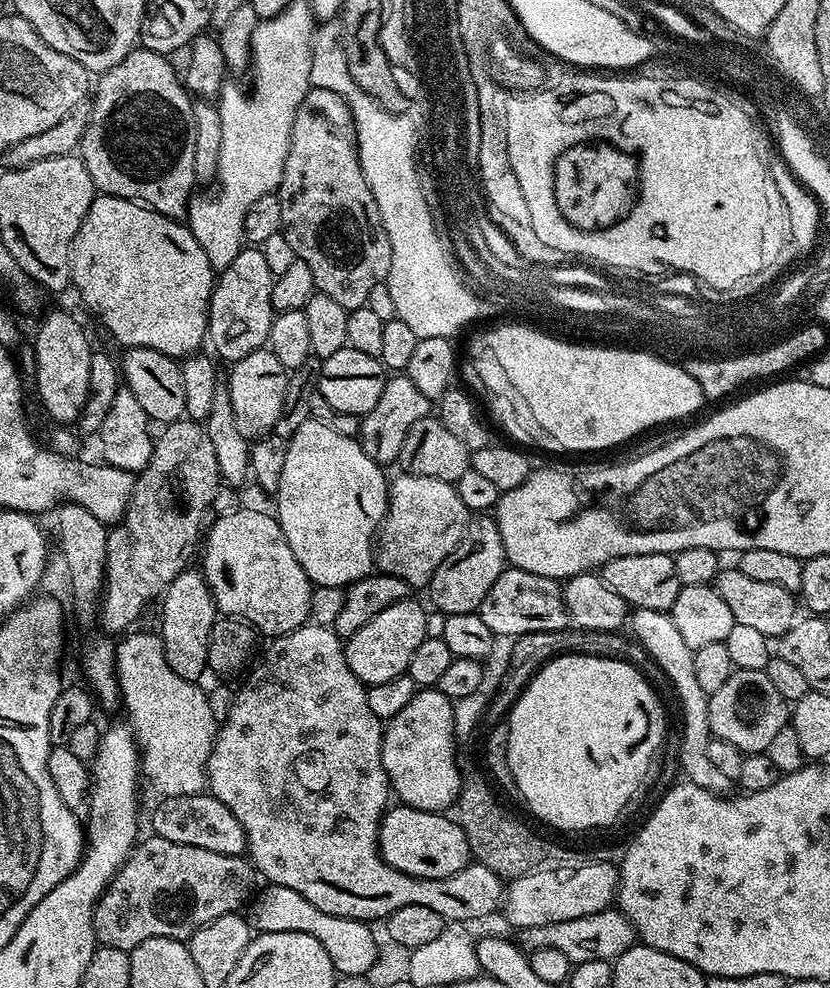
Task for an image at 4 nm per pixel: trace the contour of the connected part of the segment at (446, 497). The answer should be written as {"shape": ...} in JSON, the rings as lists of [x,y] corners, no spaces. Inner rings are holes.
{"shape":[[[409,472],[399,475],[393,475],[388,485],[388,512],[374,541],[374,564],[379,571],[402,578],[413,589],[423,589],[432,580],[434,570],[438,570],[454,546],[458,546],[470,513],[462,498],[458,498],[455,483],[438,478],[422,478]]]}

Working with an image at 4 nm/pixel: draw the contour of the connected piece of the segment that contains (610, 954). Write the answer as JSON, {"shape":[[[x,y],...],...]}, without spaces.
{"shape":[[[615,907],[603,908],[598,914],[586,914],[582,918],[570,918],[570,922],[550,922],[546,926],[525,928],[519,933],[519,943],[525,949],[549,948],[566,954],[573,964],[591,962],[602,958],[616,961],[627,948],[637,943],[636,929],[623,912]]]}

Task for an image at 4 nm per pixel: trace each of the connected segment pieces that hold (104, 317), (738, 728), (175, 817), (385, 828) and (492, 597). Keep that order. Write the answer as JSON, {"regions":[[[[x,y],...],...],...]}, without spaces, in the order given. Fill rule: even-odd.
{"regions":[[[[97,195],[70,250],[71,287],[80,300],[100,319],[100,324],[125,349],[153,348],[173,358],[199,353],[208,335],[209,300],[214,285],[214,270],[206,250],[198,246],[187,223],[172,220],[138,204],[117,196]]],[[[735,669],[718,691],[708,697],[710,730],[715,739],[738,746],[742,753],[767,752],[778,730],[789,727],[790,704],[778,694],[774,682],[764,671]]],[[[211,794],[191,796],[165,796],[152,812],[151,835],[166,838],[166,842],[179,842],[181,846],[202,846],[202,850],[214,850],[214,854],[244,856],[248,843],[242,826],[218,798]]],[[[397,803],[389,807],[380,820],[380,833],[378,834],[380,856],[394,870],[407,876],[417,876],[419,880],[441,880],[458,874],[473,859],[470,846],[466,842],[466,834],[462,826],[455,819],[452,820],[444,812],[427,812],[412,808],[409,804]]],[[[511,566],[505,567],[504,572],[498,574],[498,582],[494,582],[494,586],[490,586],[490,594],[482,598],[478,613],[496,638],[515,638],[522,634],[562,630],[570,624],[561,581]]]]}

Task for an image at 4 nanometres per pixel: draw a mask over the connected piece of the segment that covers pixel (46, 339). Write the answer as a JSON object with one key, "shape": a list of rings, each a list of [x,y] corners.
{"shape":[[[52,312],[40,324],[36,332],[36,341],[30,344],[36,363],[36,396],[44,407],[44,412],[57,425],[72,426],[79,421],[82,410],[86,406],[86,398],[90,390],[90,362],[94,351],[93,345],[88,345],[88,336],[84,328],[68,312]]]}

